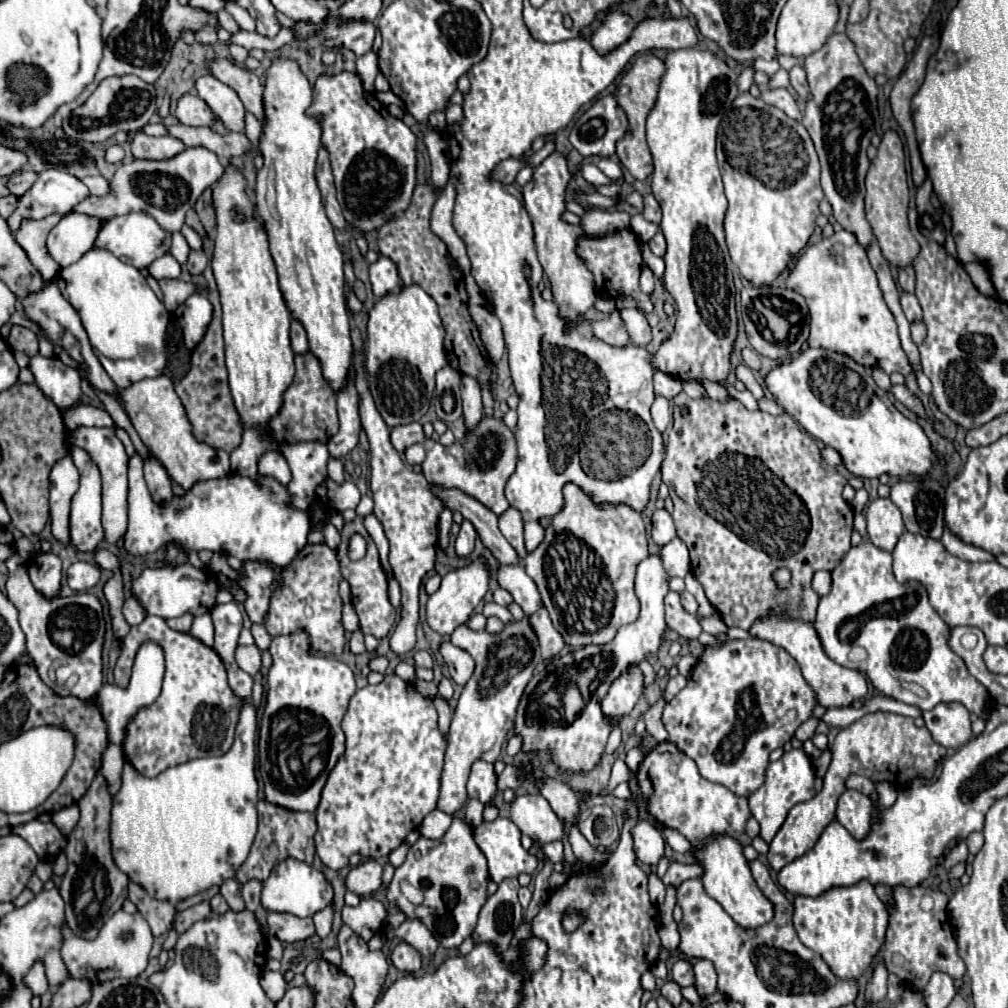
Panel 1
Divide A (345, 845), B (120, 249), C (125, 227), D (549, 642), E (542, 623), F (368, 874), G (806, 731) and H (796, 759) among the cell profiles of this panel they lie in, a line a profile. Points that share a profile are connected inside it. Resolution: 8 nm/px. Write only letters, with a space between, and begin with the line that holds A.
A
B C
D E
F
G
H

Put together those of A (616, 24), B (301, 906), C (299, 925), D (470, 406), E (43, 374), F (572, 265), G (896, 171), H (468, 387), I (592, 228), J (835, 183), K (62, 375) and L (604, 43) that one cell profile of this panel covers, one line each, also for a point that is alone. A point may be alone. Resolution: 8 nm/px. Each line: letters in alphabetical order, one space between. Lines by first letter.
A L
B
C
D H
E K
F
G
I
J

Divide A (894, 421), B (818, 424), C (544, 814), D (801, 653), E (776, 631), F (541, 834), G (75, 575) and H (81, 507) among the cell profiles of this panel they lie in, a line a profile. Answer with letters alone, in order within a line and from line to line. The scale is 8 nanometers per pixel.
A B
C F
D E
G
H

